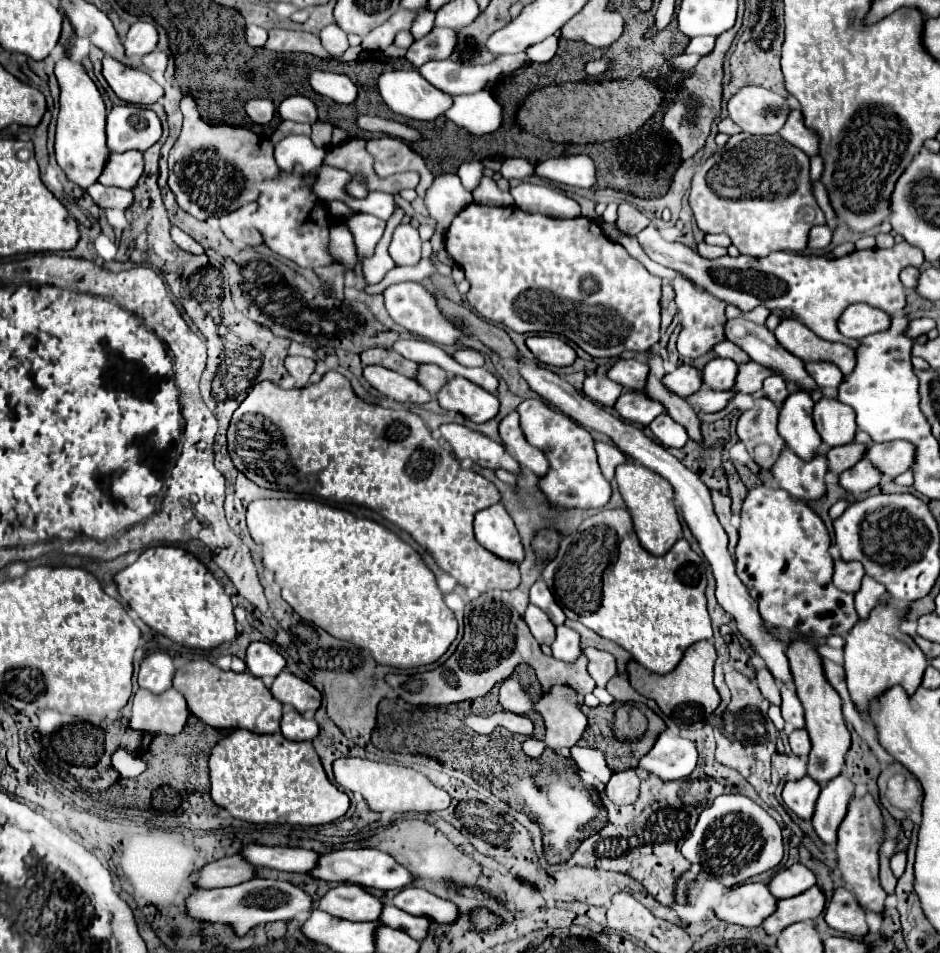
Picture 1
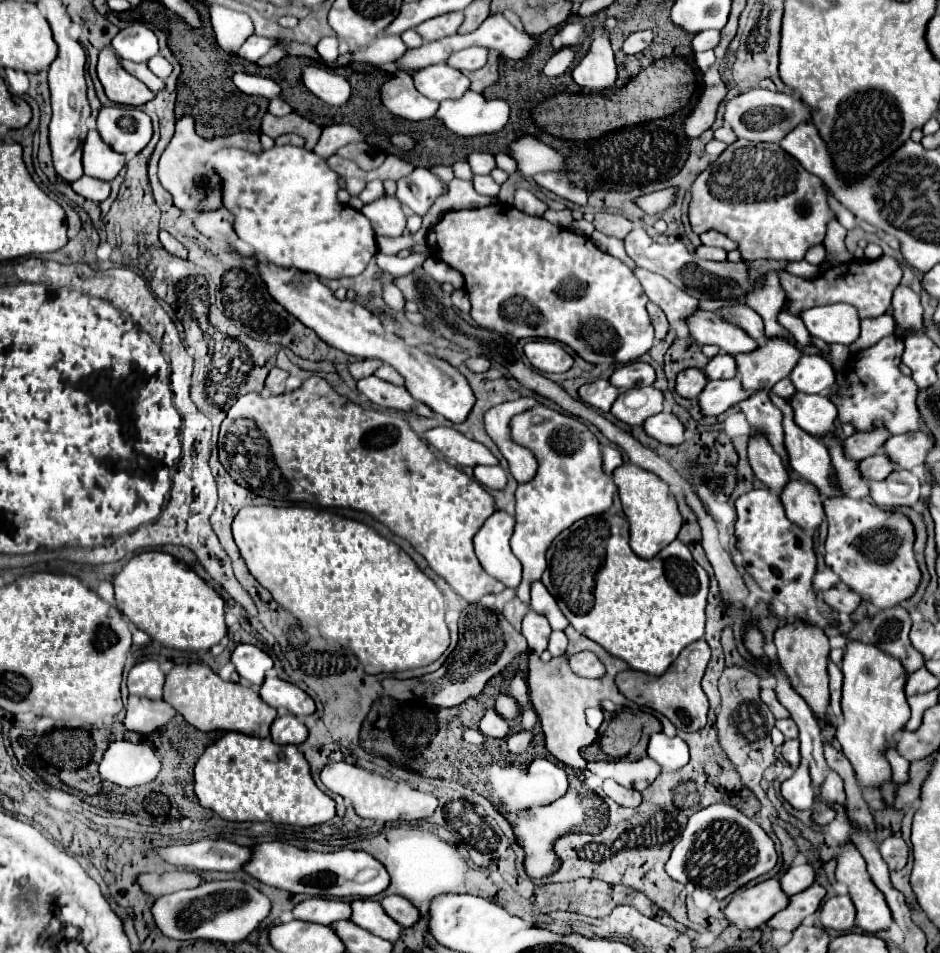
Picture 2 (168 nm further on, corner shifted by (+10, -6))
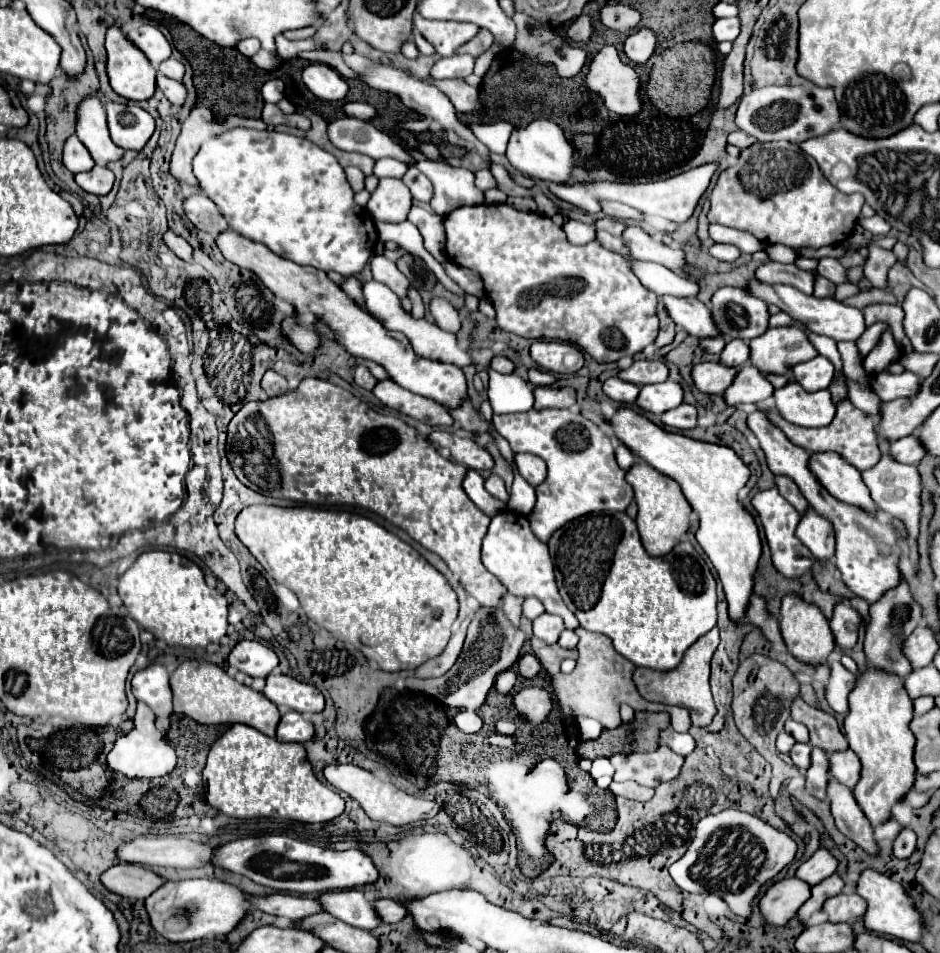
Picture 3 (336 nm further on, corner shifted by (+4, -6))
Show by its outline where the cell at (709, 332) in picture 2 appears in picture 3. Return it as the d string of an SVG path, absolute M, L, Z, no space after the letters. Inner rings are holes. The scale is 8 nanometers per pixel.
M662 296L664 308L670 314L670 318L682 326L688 334L696 338L712 338L718 336L718 330L714 330L714 322L710 322L710 310L706 304L702 304L698 298L688 296Z

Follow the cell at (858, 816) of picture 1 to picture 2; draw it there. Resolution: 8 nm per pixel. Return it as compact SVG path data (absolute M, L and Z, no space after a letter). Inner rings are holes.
M842 842L836 854L836 880L848 886L856 906L856 922L864 932L878 932L890 926L892 916L884 896L866 872L866 862L854 842Z

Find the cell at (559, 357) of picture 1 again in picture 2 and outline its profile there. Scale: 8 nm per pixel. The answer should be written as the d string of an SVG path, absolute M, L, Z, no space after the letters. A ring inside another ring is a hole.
M528 342L524 346L528 362L540 372L566 372L572 366L572 356L556 342Z

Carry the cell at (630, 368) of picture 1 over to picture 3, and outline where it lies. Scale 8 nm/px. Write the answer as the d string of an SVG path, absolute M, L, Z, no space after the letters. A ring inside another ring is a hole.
M636 360L628 370L620 370L618 378L626 382L634 382L638 386L658 384L668 380L668 366L662 360Z

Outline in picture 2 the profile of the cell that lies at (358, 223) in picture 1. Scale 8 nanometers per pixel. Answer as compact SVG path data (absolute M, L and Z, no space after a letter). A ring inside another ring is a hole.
M274 146L260 154L250 154L240 148L224 148L214 156L212 168L222 176L224 208L232 212L238 238L254 246L260 260L282 268L298 268L316 274L318 278L344 278L362 274L368 262L376 256L378 246L372 224L362 212L342 206L332 198L332 192L338 192L338 174L314 152L296 146Z

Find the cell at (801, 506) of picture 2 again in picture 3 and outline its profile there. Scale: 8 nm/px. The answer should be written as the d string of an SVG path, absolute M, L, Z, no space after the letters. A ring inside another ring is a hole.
M812 508L800 520L796 536L818 562L826 562L834 554L834 530L830 522L824 522Z

